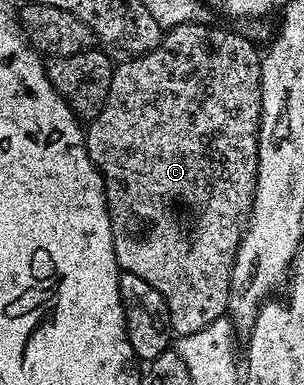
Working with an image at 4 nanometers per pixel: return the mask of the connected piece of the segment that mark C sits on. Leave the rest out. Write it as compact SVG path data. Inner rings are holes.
M212 23L180 24L168 29L161 37L161 45L142 56L126 59L126 64L118 63L113 69L111 91L107 93L107 102L103 102L103 110L99 110L96 118L88 121L85 134L85 145L89 151L91 162L101 174L105 182L105 201L109 207L111 230L115 242L115 258L122 272L136 274L150 286L155 286L159 294L163 294L163 302L167 302L167 310L171 314L171 326L177 336L195 334L195 330L203 330L203 326L211 326L220 316L229 310L229 287L231 286L231 270L237 247L241 245L241 234L245 231L247 213L253 203L253 191L257 185L257 131L261 121L261 57L262 53L245 36L237 32L228 32L225 28L212 28ZM176 204L186 204L193 215L193 229L185 240L185 228L177 220L169 216L161 216L157 220L157 229L146 240L139 240L134 229L133 219L137 212L157 212L161 207L173 208Z

